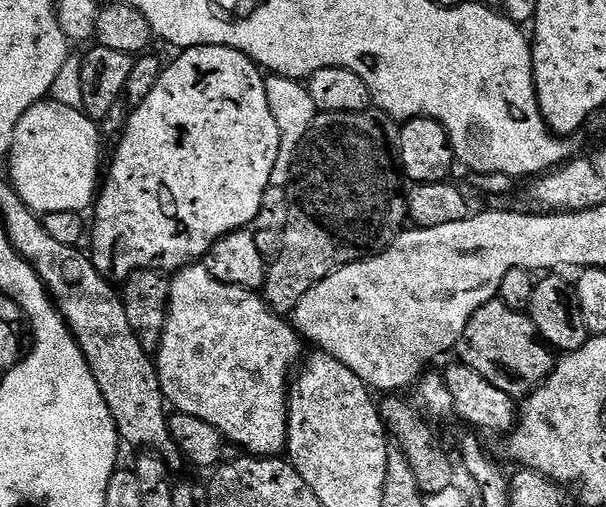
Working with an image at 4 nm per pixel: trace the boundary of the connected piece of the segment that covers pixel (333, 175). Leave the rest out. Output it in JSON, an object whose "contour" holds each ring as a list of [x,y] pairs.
{"contour":[[[371,112],[316,113],[309,132],[295,153],[291,181],[286,187],[289,220],[285,224],[285,236],[279,255],[268,265],[267,281],[263,283],[261,291],[263,301],[274,314],[294,315],[297,304],[301,304],[301,296],[305,296],[309,288],[321,284],[321,280],[343,266],[387,250],[408,225],[405,186],[397,169],[397,158],[392,143],[391,146],[387,143],[386,128],[373,115]]]}

